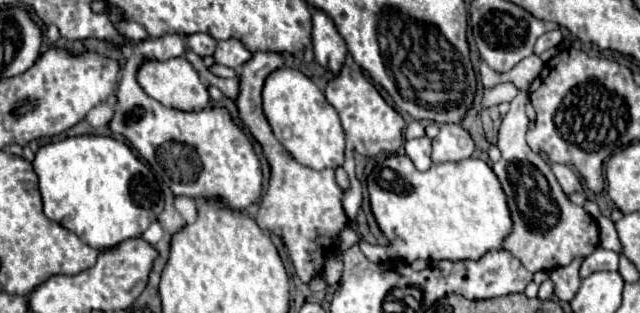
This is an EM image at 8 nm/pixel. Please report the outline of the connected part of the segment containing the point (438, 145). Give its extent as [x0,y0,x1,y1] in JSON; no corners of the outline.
[432,124,474,162]

